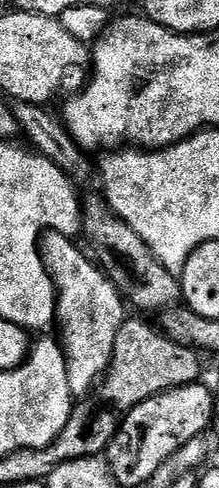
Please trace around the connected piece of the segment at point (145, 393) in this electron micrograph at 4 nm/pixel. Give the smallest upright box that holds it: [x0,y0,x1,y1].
[99,318,201,410]

